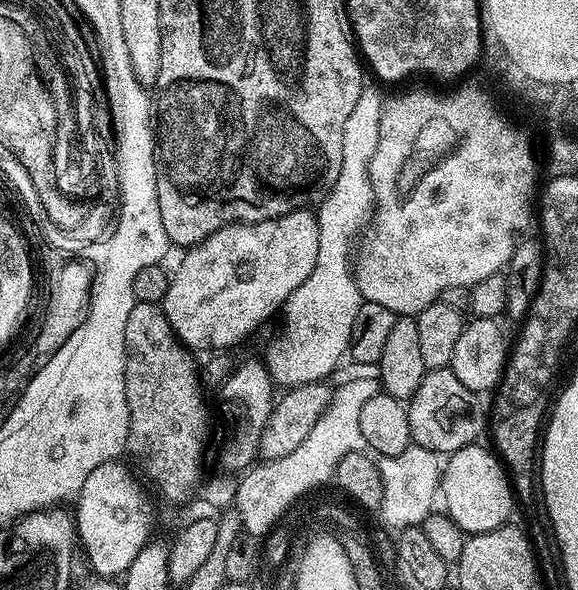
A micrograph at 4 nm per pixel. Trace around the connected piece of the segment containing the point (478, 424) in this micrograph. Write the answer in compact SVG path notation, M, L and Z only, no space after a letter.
M452 368L427 370L418 391L406 405L413 442L434 451L437 455L450 455L462 447L479 442L481 440L480 432L483 429L485 432L486 429L486 405L484 409L484 405L480 401L483 401L481 394L470 391L470 387L466 387L466 383L461 383L458 375L454 375Z

